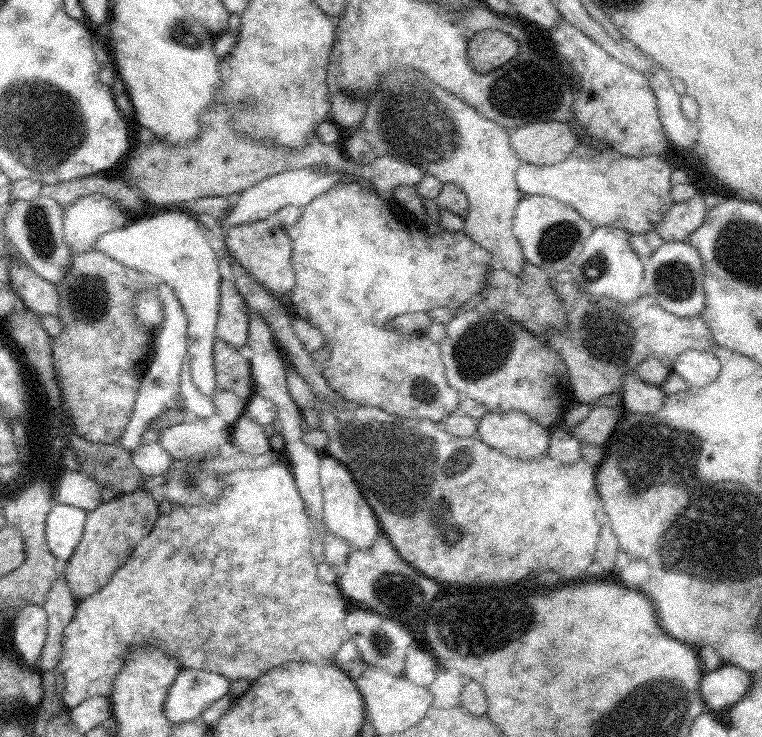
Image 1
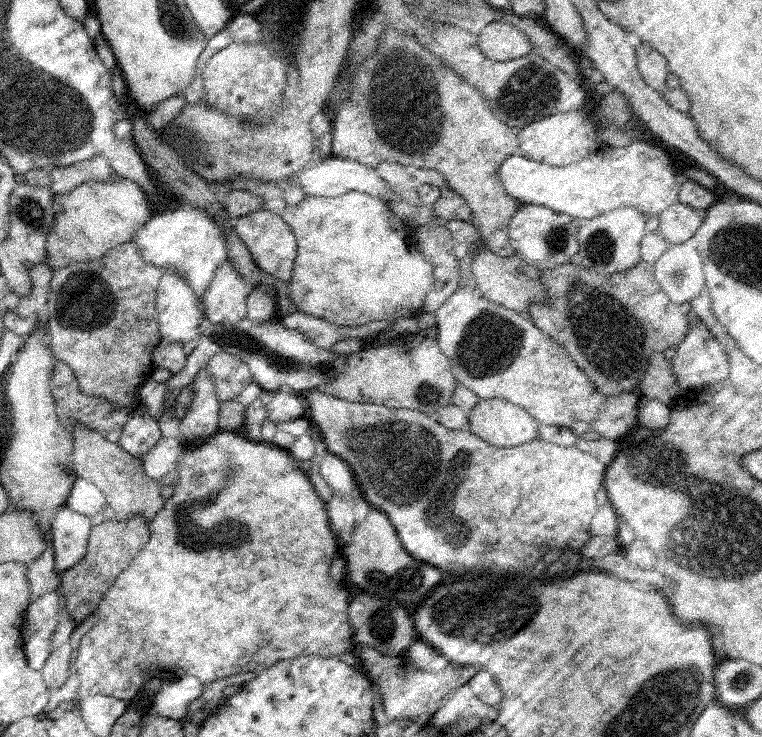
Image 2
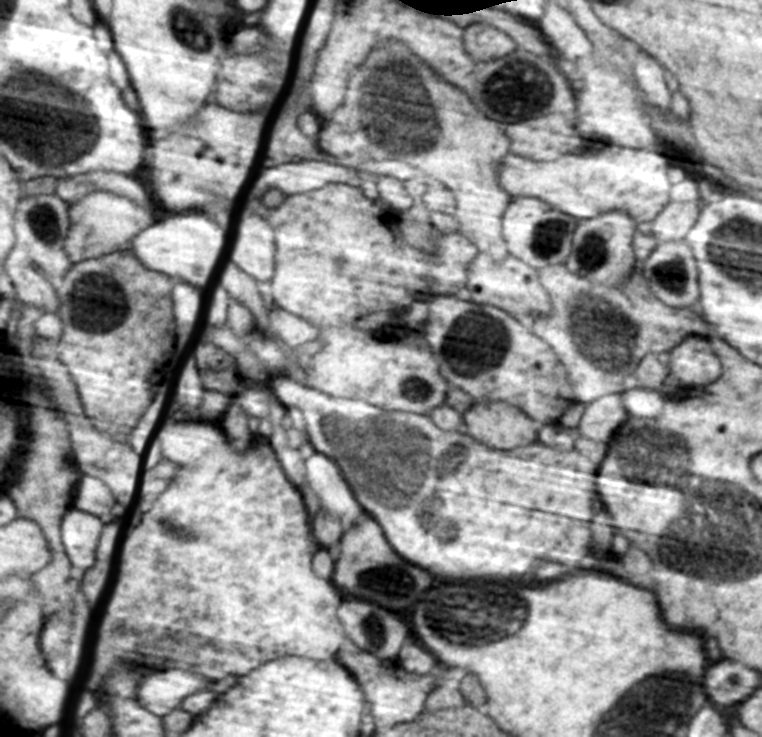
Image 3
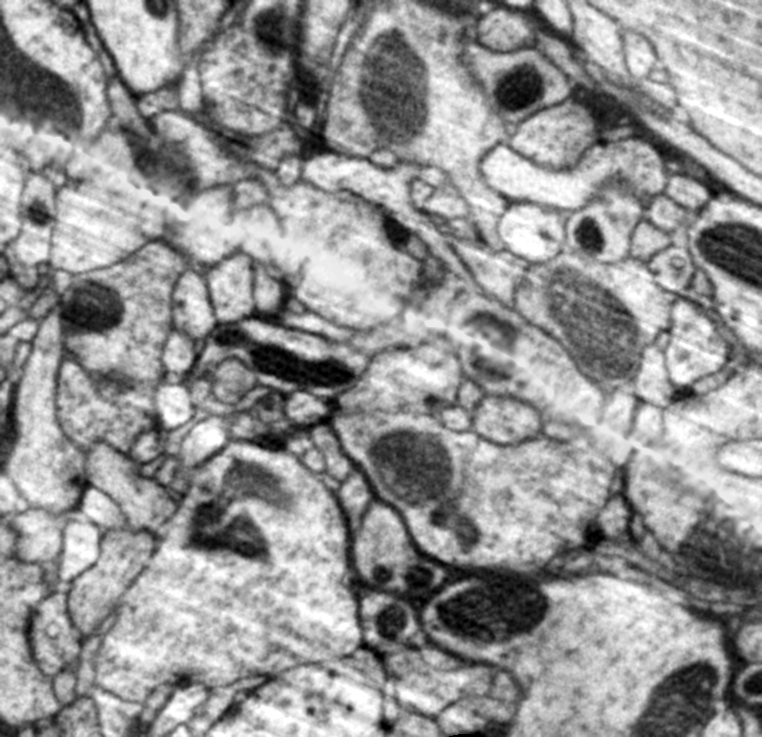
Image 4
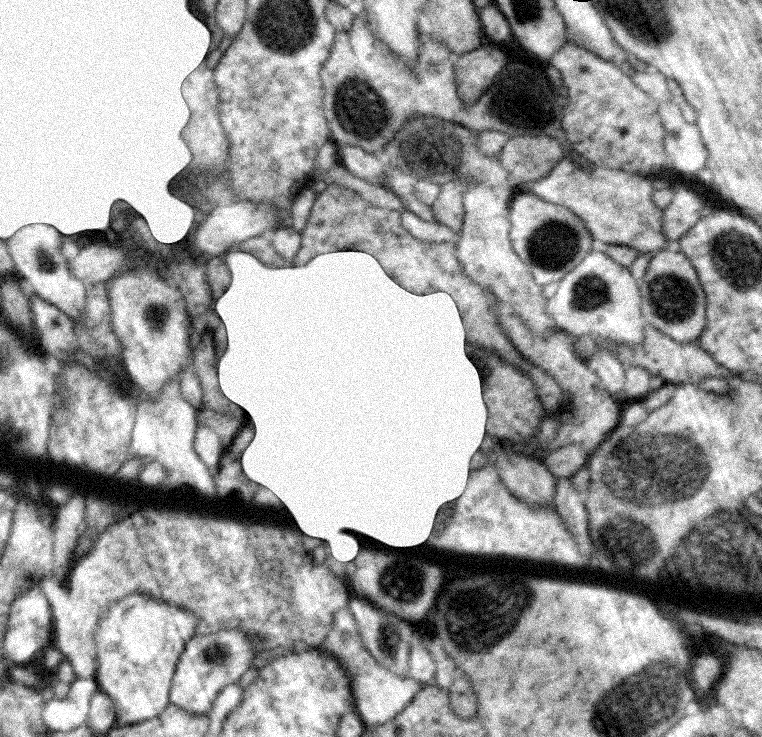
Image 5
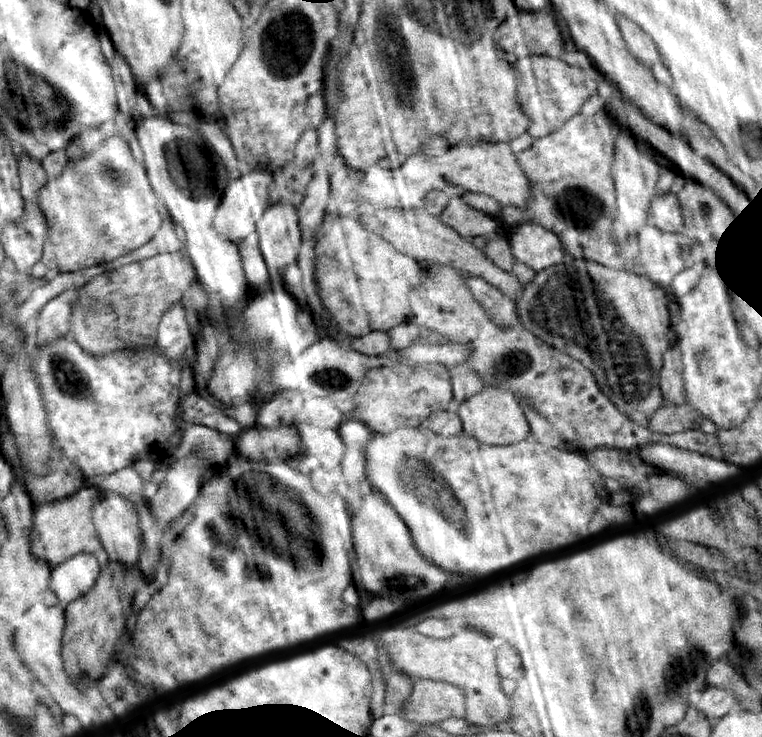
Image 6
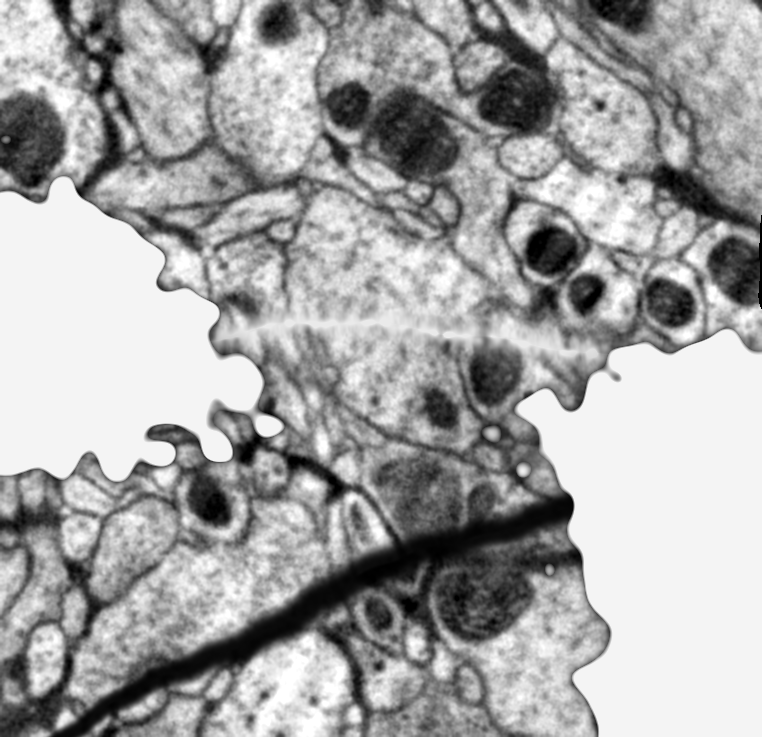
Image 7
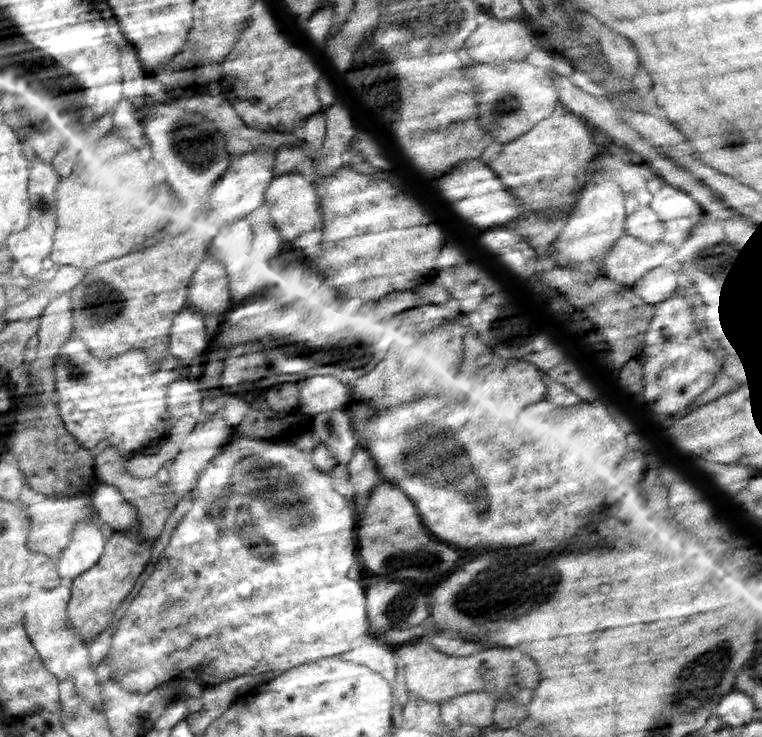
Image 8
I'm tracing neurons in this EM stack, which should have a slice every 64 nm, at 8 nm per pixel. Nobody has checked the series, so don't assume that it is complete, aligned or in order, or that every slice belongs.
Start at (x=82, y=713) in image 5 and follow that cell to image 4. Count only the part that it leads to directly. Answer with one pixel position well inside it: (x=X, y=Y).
(x=114, y=717)

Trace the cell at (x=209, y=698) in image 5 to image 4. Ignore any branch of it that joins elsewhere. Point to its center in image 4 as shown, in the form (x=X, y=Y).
(x=179, y=711)

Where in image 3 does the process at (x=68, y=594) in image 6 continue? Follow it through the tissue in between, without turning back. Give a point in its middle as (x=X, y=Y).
(x=80, y=531)

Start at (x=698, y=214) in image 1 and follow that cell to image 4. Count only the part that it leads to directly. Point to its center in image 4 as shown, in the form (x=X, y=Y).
(x=664, y=213)

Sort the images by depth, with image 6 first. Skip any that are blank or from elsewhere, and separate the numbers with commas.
6, 8, 4, 2, 3, 1, 7, 5

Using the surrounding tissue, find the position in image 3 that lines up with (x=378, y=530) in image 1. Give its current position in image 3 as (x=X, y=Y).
(x=369, y=527)

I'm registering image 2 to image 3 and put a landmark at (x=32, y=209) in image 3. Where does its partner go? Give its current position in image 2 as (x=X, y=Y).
(x=24, y=206)

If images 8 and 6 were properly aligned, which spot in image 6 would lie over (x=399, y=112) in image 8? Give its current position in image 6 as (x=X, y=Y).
(x=430, y=99)

